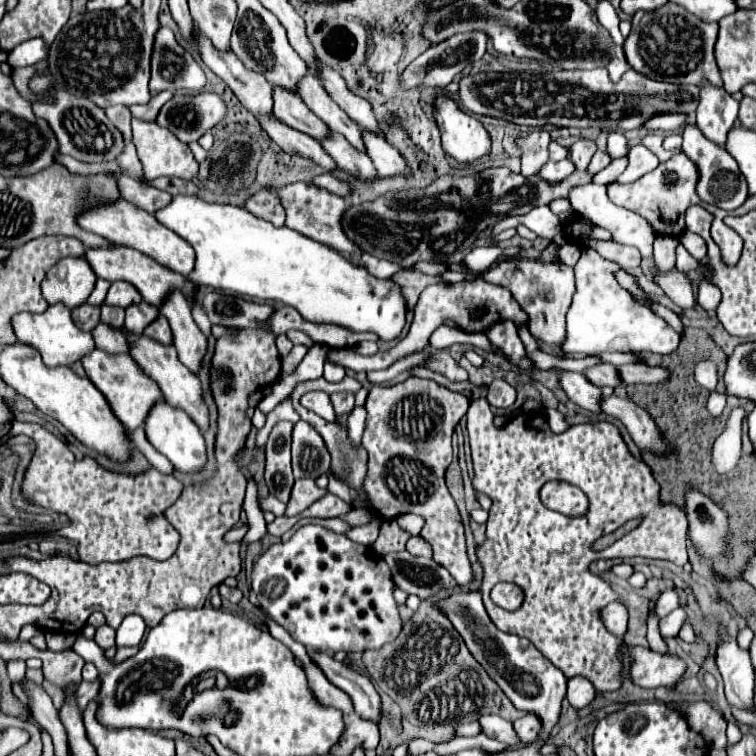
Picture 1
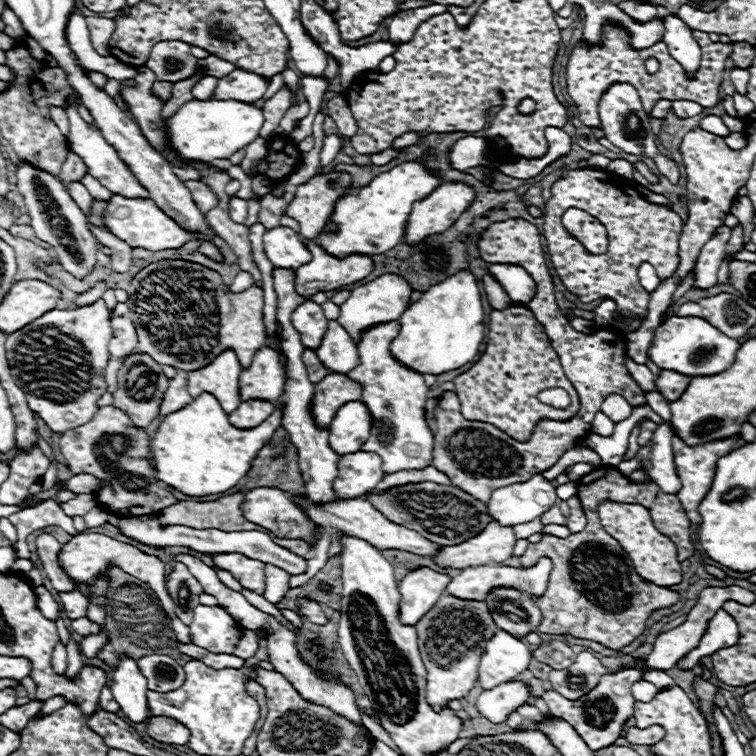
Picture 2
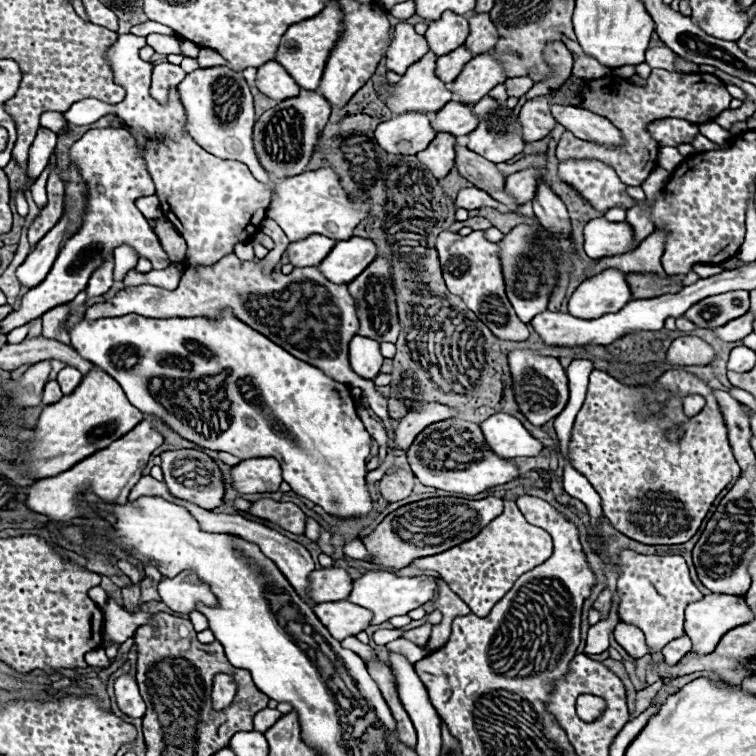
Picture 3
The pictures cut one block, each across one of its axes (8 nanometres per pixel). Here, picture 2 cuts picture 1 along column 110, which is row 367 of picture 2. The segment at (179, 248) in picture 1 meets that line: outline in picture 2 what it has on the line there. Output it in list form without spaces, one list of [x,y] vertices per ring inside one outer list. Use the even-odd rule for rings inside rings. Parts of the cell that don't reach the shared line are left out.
[[[224,350],[214,358],[212,364],[202,370],[188,372],[188,390],[196,398],[202,392],[210,392],[222,402],[226,414],[234,412],[240,406],[240,374],[242,366],[234,350]]]

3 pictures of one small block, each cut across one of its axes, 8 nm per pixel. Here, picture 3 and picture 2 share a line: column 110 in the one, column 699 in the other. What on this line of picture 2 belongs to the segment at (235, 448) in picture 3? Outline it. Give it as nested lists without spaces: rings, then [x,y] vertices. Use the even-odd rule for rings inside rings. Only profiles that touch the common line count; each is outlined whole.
[[[670,316],[662,326],[658,326],[654,340],[650,344],[648,356],[658,368],[674,370],[684,376],[712,376],[720,374],[722,370],[730,368],[734,362],[736,350],[740,342],[734,338],[726,338],[720,330],[716,330],[712,324],[708,324],[704,318],[698,316]]]

